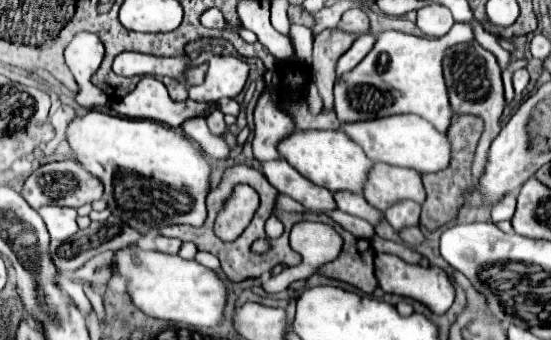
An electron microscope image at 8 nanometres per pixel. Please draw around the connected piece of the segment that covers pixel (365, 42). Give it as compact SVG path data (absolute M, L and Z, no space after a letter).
M360 34L356 38L356 42L352 44L352 48L338 60L338 68L336 68L336 76L342 76L344 72L352 70L358 62L362 62L362 58L374 48L376 36L374 34Z

